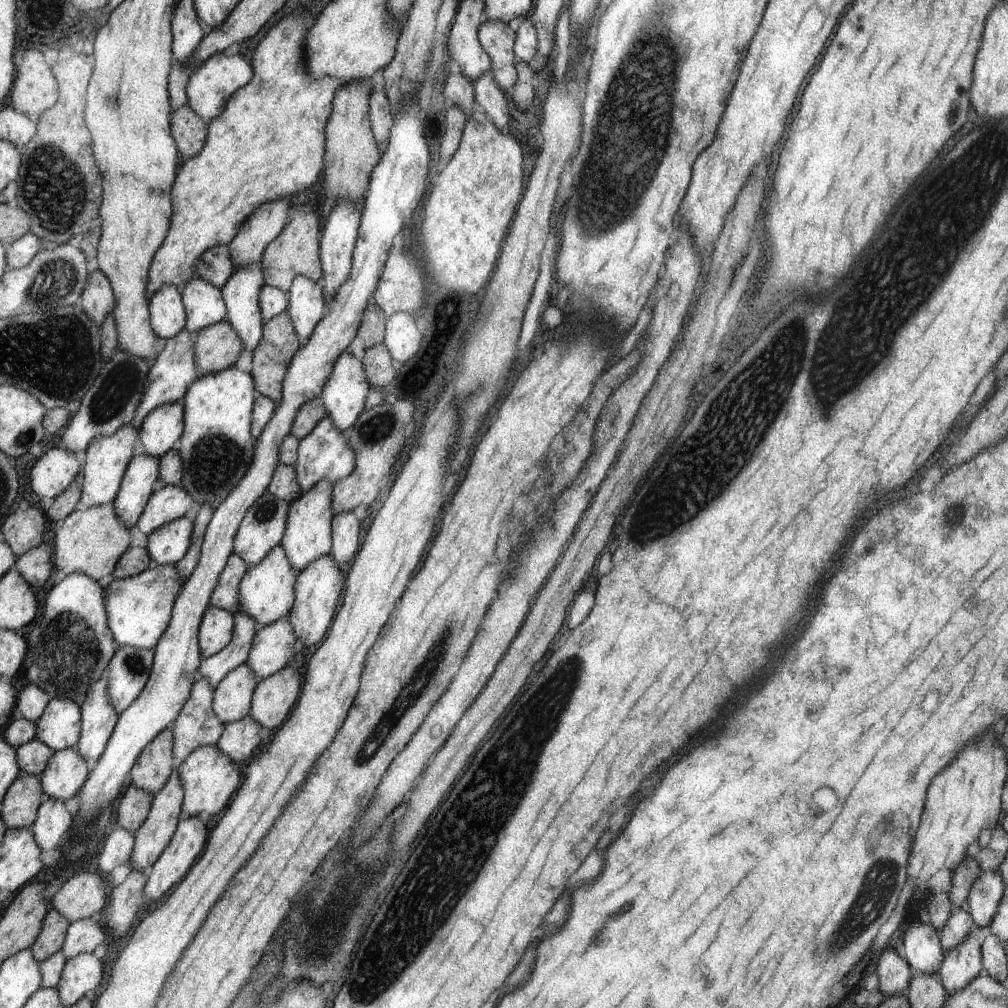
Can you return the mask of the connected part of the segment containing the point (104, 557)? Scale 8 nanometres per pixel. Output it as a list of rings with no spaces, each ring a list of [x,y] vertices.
[[[114,501],[90,507],[85,511],[76,509],[61,522],[61,527],[55,532],[53,563],[56,570],[62,569],[66,574],[83,572],[97,581],[112,574],[119,560],[130,550],[130,530],[119,517]]]

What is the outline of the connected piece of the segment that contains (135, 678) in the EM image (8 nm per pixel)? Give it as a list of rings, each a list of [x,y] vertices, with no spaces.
[[[121,646],[112,656],[107,672],[107,691],[111,703],[123,713],[143,692],[152,667],[153,649]]]

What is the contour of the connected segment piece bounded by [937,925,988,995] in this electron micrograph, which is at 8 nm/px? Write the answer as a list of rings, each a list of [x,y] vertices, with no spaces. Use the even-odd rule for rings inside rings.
[[[974,925],[971,934],[961,945],[957,945],[952,952],[945,953],[937,971],[942,975],[942,984],[948,995],[984,973],[981,948],[987,935],[986,928]]]

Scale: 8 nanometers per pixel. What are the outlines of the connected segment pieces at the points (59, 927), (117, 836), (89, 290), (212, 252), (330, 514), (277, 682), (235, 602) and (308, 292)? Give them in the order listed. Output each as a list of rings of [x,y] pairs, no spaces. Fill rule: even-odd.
[[[54,907],[50,908],[43,920],[43,930],[40,931],[39,938],[31,946],[37,961],[42,964],[43,960],[61,950],[70,923]]]
[[[117,826],[108,833],[102,848],[96,854],[96,861],[101,871],[112,872],[116,866],[122,866],[131,860],[135,845],[136,832]]]
[[[100,269],[92,274],[79,306],[99,327],[112,316],[115,307],[113,288]]]
[[[216,245],[206,252],[198,262],[197,275],[204,280],[211,281],[221,290],[233,275],[236,264],[231,256],[228,245]]]
[[[324,479],[320,483],[316,483],[310,491],[306,491],[290,503],[286,534],[283,535],[280,547],[286,549],[288,558],[297,572],[304,570],[316,559],[323,558],[331,551],[333,543],[331,524],[336,514],[332,502],[333,491],[334,484]]]
[[[288,665],[274,675],[259,680],[251,700],[250,714],[268,731],[278,728],[293,711],[292,706],[300,695],[300,674]]]
[[[238,553],[232,554],[220,573],[218,586],[212,591],[210,606],[233,614],[240,611],[242,605],[239,601],[239,584],[249,570],[250,565],[243,557]]]
[[[304,275],[295,276],[287,293],[289,303],[288,316],[291,317],[295,331],[302,340],[307,340],[315,332],[315,328],[329,313],[324,300],[324,290],[318,282]]]

